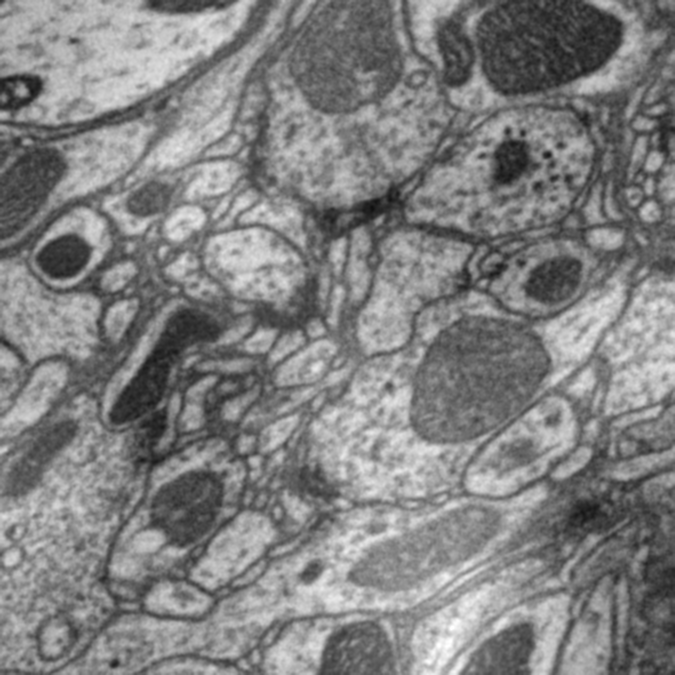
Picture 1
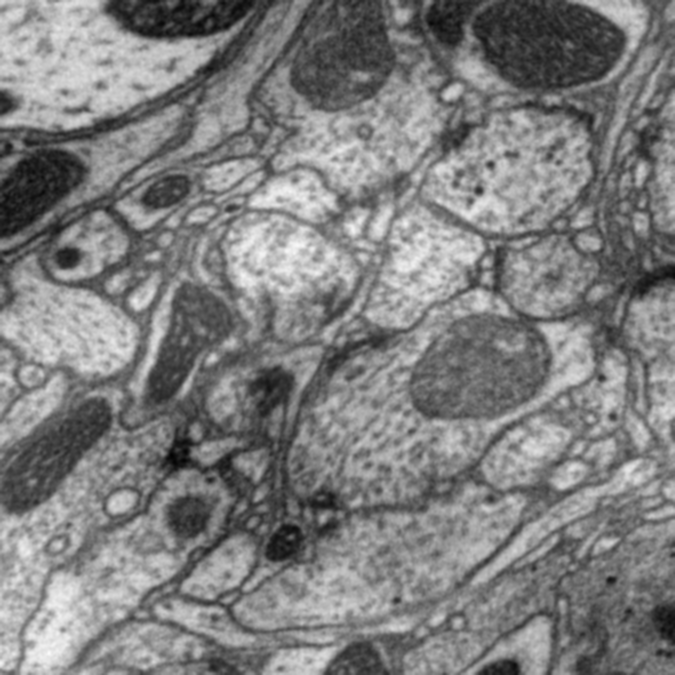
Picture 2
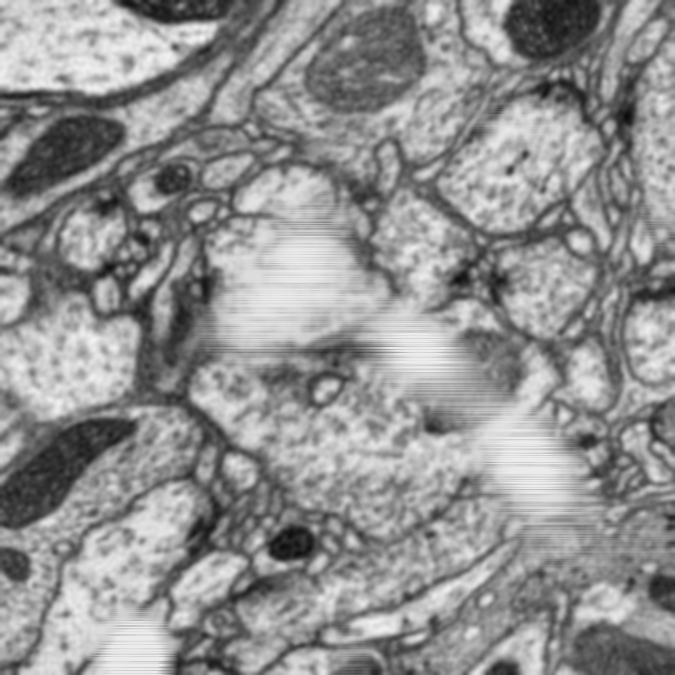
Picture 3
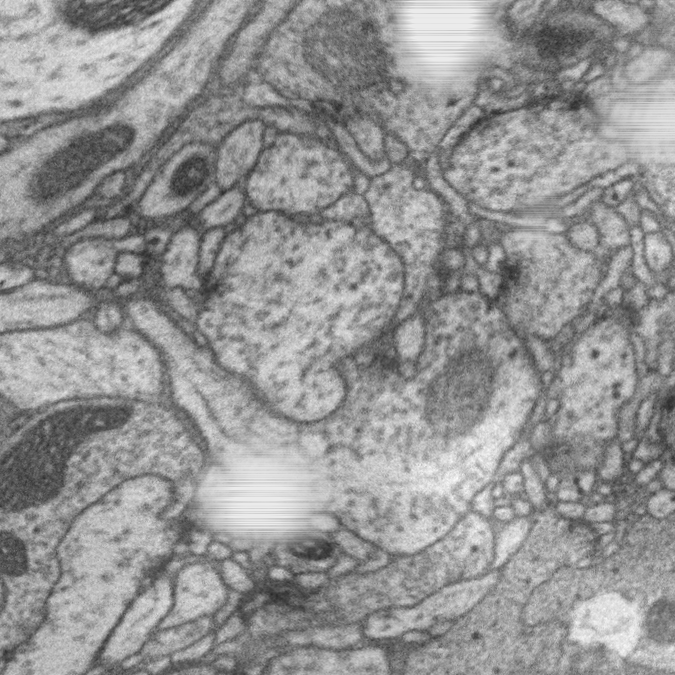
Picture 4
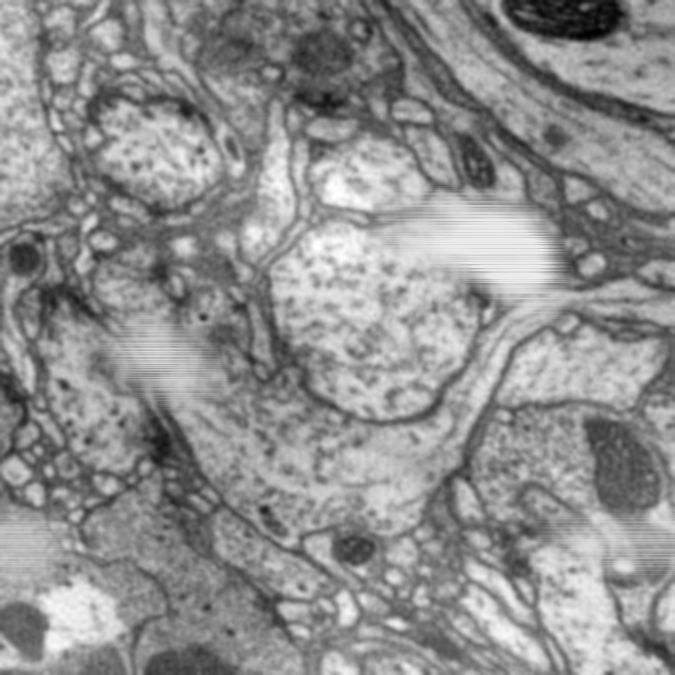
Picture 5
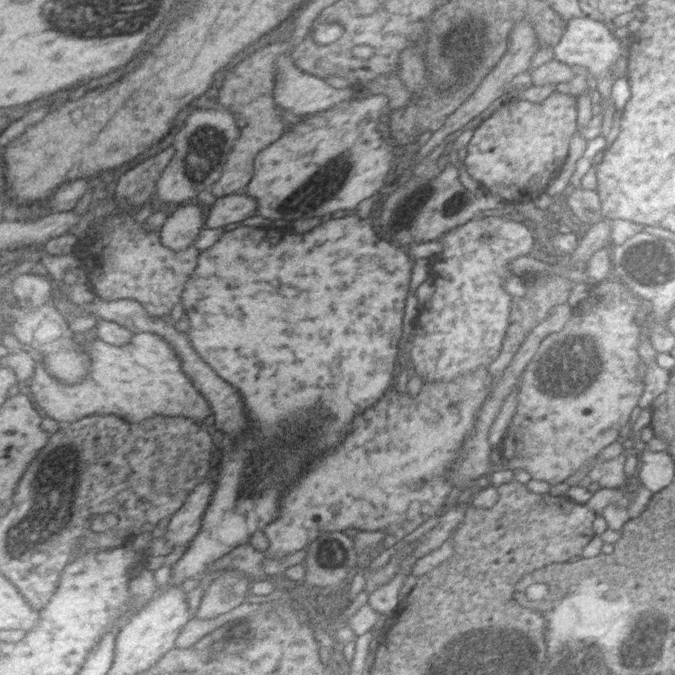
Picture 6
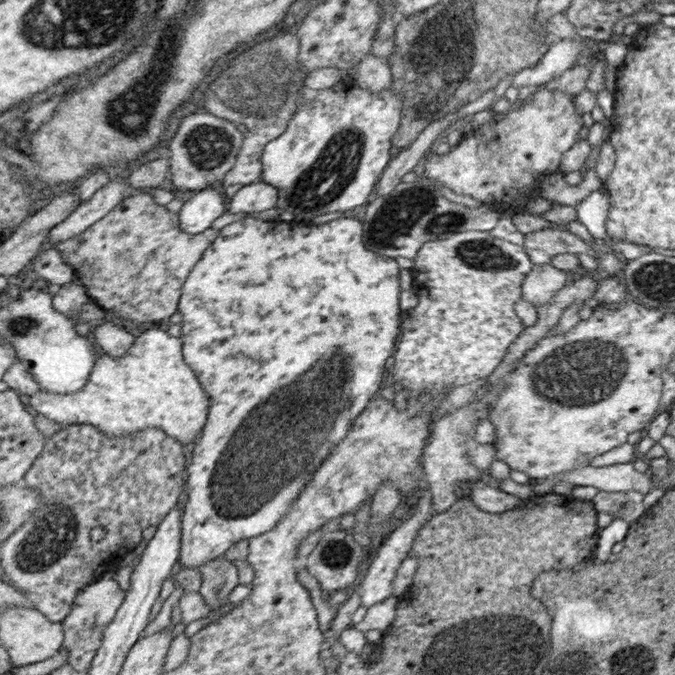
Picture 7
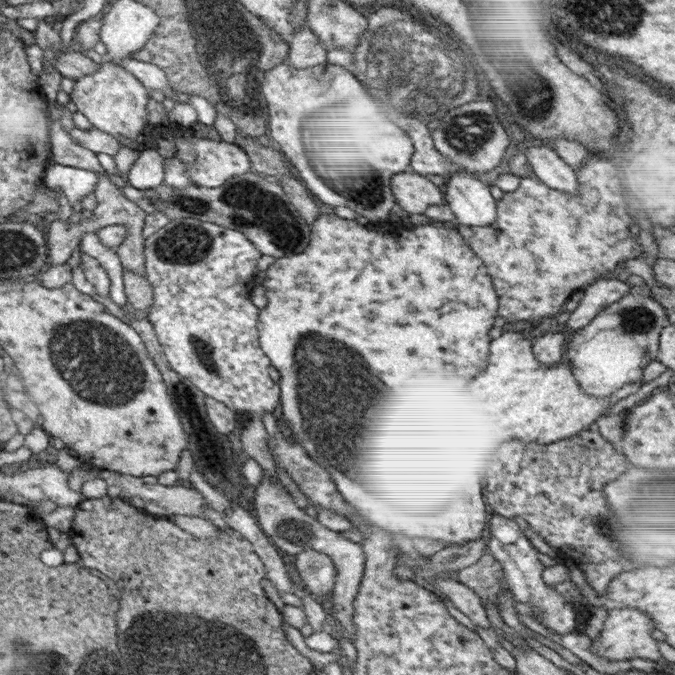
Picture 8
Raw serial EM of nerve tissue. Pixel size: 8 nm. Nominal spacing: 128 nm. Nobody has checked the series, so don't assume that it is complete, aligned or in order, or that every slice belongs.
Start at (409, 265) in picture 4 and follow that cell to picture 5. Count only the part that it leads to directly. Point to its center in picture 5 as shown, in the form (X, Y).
(276, 205)

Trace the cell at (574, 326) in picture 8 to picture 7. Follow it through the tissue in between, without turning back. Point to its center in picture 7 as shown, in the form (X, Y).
(70, 299)

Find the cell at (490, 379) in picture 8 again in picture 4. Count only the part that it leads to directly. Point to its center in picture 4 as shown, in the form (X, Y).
(39, 369)

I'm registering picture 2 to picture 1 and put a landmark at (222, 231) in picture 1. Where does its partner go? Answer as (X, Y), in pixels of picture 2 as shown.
(231, 221)

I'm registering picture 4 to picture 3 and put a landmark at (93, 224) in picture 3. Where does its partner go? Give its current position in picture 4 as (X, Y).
(92, 246)

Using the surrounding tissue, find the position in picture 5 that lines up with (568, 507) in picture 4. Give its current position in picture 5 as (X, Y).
(116, 499)

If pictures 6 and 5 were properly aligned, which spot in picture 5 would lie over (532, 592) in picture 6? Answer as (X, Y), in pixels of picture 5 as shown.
(140, 593)

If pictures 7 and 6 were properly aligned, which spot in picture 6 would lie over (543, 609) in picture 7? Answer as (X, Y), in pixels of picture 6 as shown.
(544, 607)

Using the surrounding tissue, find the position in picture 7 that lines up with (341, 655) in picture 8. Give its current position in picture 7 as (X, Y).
(329, 654)

